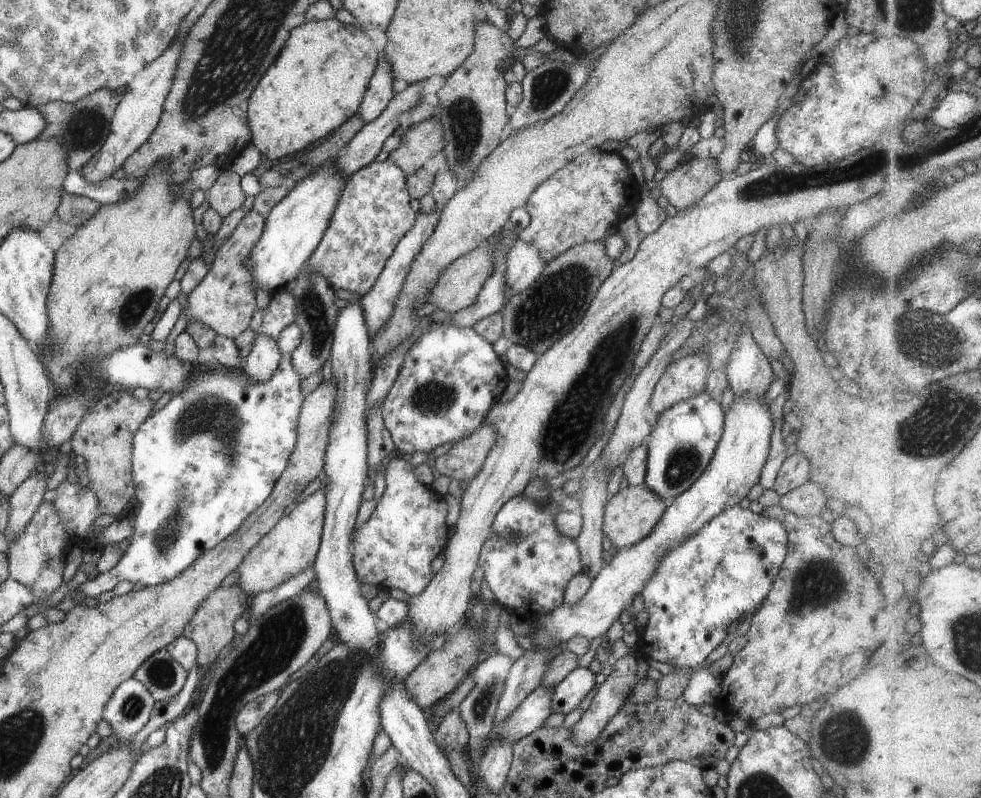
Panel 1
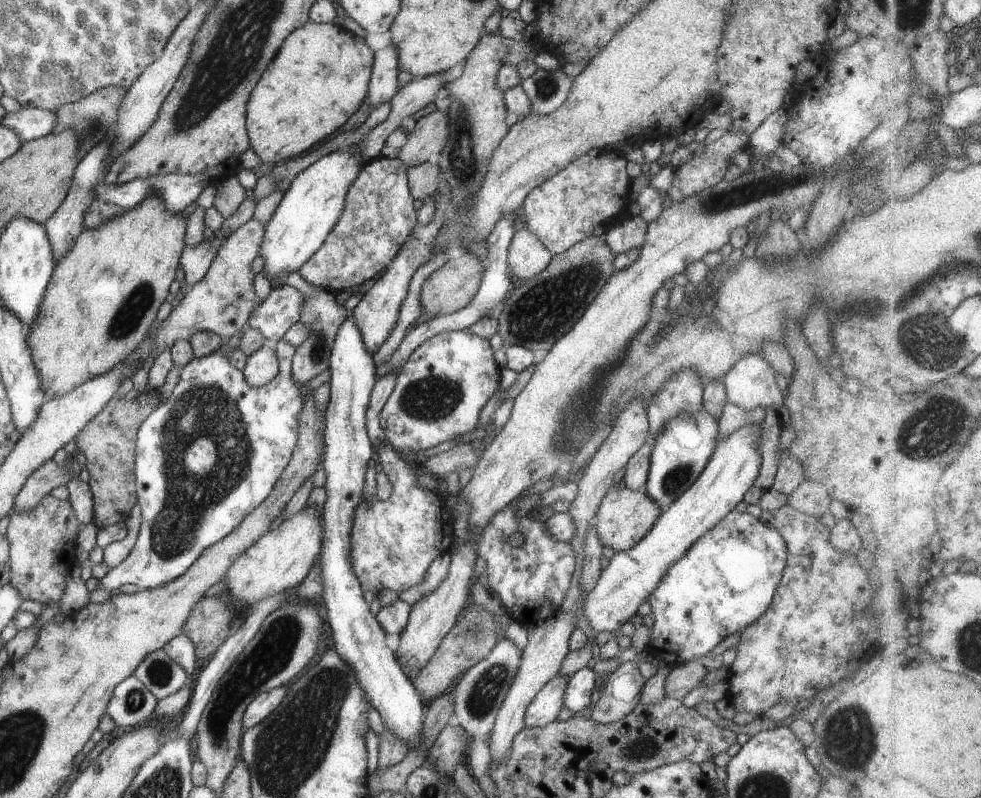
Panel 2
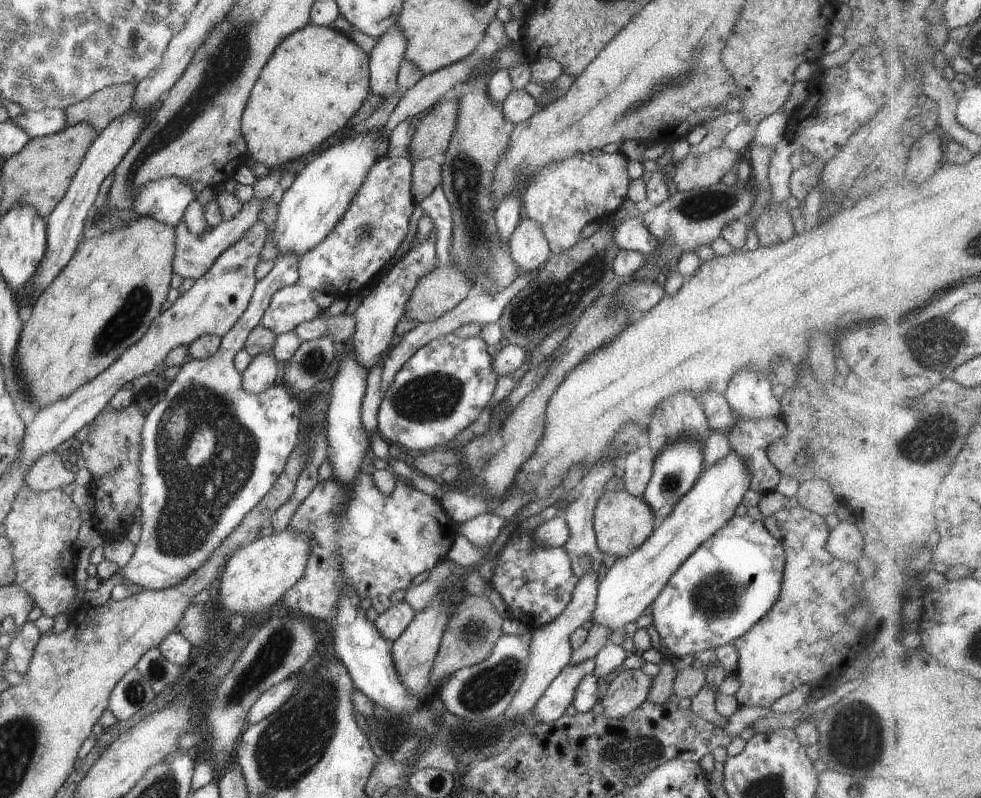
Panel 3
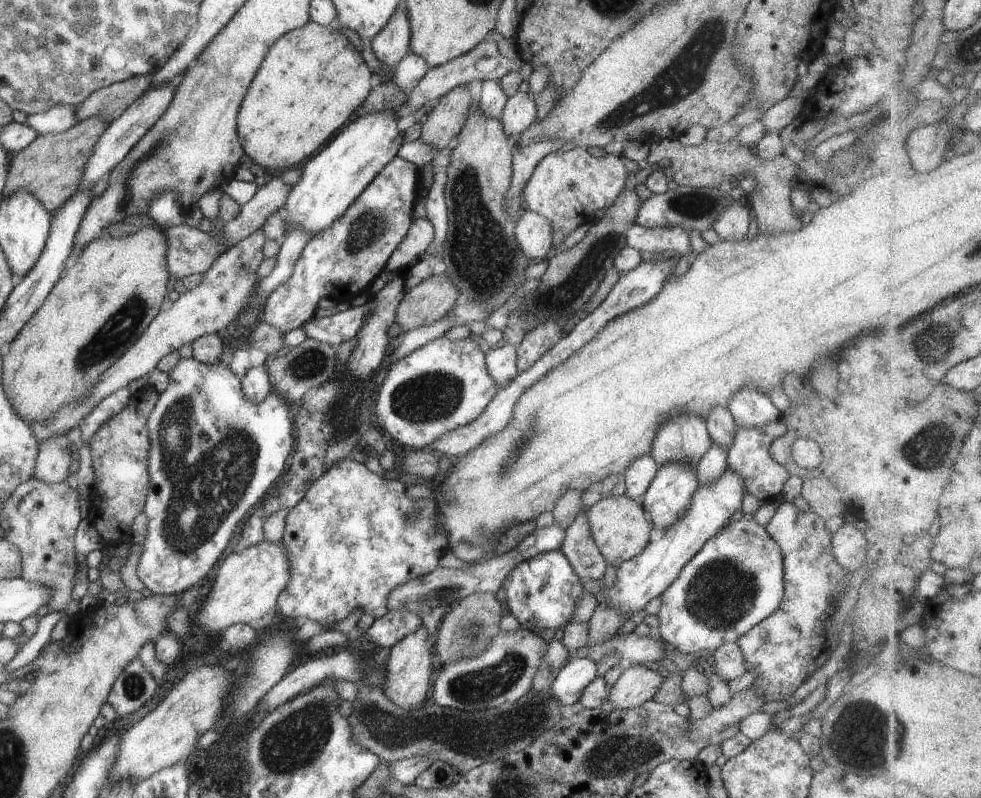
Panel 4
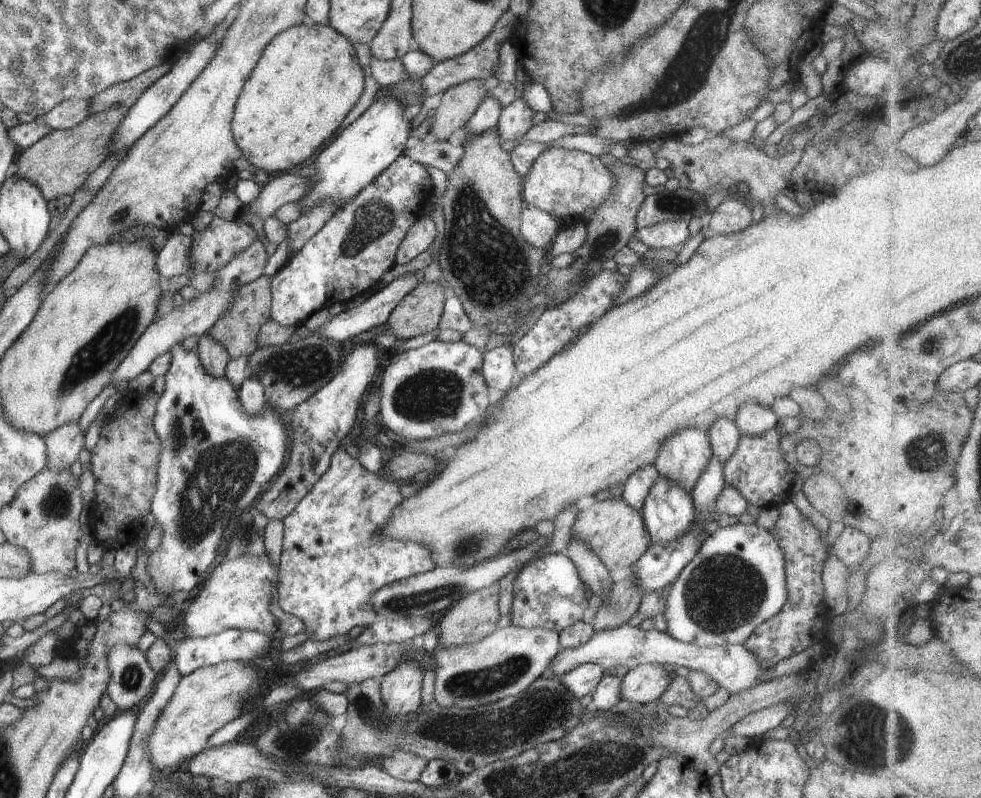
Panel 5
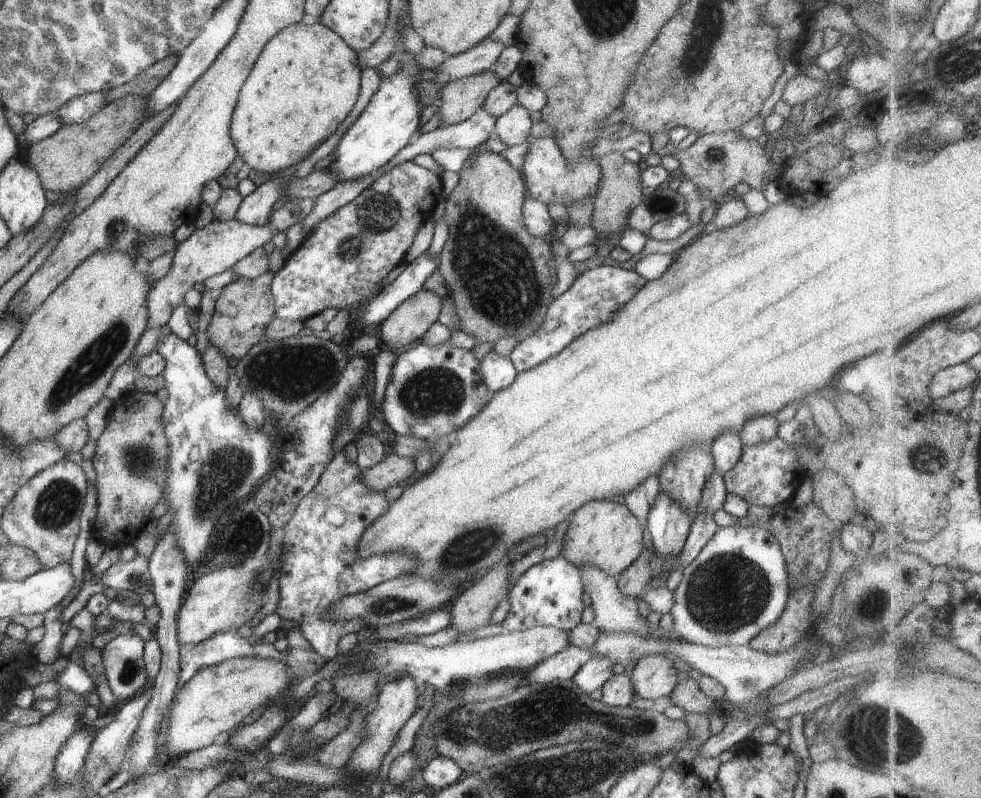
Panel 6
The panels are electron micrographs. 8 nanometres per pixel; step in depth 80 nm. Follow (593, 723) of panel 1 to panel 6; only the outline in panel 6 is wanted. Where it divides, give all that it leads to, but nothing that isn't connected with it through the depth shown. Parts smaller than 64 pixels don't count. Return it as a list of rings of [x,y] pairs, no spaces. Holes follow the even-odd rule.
[[[659,653],[640,656],[630,673],[634,695],[655,699],[669,696],[676,687],[676,664]]]

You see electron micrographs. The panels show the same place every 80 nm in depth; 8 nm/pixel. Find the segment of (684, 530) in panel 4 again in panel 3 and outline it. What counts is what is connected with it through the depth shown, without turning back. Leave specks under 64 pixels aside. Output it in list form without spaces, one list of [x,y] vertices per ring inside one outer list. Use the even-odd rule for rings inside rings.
[[[733,448],[719,462],[700,472],[693,486],[680,498],[668,517],[656,522],[653,532],[634,550],[624,557],[617,557],[607,569],[603,580],[596,586],[596,601],[592,612],[593,623],[599,623],[611,630],[623,627],[635,621],[642,610],[649,606],[661,592],[668,578],[681,566],[681,563],[716,530],[719,530],[732,516],[735,508],[741,503],[743,493],[749,489],[750,474],[744,461]]]

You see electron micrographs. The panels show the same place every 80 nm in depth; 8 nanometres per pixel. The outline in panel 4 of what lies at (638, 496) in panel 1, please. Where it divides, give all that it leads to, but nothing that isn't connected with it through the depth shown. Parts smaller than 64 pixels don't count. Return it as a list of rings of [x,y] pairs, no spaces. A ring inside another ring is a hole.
[[[625,493],[618,496],[603,497],[595,502],[585,513],[591,538],[598,546],[606,564],[617,568],[622,562],[637,556],[649,540],[652,524],[640,503]]]

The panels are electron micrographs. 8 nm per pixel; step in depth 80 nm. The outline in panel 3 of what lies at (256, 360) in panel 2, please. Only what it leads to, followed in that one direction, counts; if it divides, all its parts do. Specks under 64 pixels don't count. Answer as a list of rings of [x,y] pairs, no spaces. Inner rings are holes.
[[[260,354],[252,357],[241,373],[242,389],[254,395],[262,393],[279,380],[281,368],[273,355]]]

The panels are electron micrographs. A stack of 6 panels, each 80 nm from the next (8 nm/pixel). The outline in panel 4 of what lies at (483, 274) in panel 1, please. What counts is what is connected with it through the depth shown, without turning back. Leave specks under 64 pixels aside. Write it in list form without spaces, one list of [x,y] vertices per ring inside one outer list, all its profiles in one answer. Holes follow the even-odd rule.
[[[443,272],[426,277],[405,292],[395,309],[395,322],[402,334],[426,327],[443,317],[459,299],[456,286]]]

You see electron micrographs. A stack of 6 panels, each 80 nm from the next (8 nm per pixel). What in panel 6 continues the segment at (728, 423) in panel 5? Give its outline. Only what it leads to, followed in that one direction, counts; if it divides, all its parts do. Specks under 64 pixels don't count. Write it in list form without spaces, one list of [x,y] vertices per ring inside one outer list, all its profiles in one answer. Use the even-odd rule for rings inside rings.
[[[723,431],[714,438],[709,449],[714,464],[714,470],[717,474],[723,476],[727,471],[733,468],[733,465],[742,455],[742,442],[738,435],[731,431]]]

